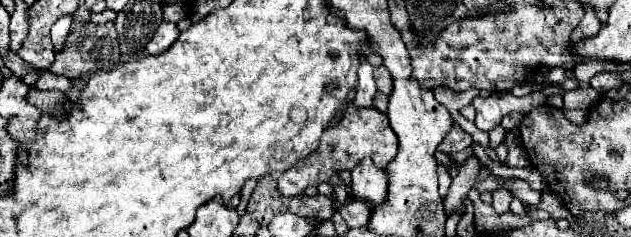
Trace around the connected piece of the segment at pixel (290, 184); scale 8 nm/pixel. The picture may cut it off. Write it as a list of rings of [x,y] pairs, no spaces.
[[[350,102],[340,122],[324,130],[318,150],[310,158],[302,160],[294,170],[286,170],[282,176],[278,176],[278,192],[284,196],[298,196],[308,186],[320,186],[342,170],[350,172],[362,158],[372,158],[378,168],[386,170],[386,166],[394,160],[396,152],[398,136],[390,128],[388,116],[376,108],[358,108],[354,106],[354,102]]]

